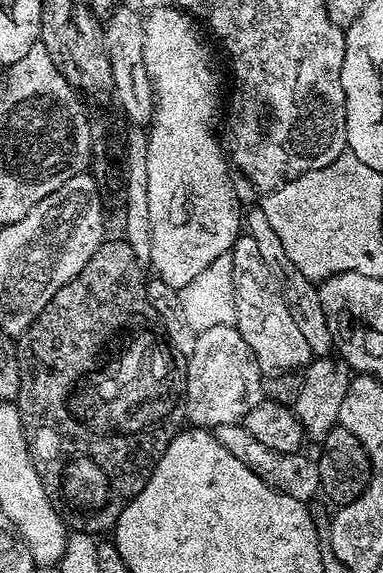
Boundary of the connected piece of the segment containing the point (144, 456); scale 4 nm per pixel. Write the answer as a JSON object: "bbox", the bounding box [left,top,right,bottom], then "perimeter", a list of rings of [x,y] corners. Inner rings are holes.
{"bbox":[16,237,185,536],"perimeter":[[[119,237],[108,238],[99,246],[97,253],[89,257],[89,265],[85,265],[85,269],[81,269],[81,273],[77,273],[77,277],[70,279],[64,287],[57,289],[49,305],[41,309],[41,313],[31,322],[29,329],[25,329],[17,339],[16,355],[17,361],[20,362],[20,391],[17,406],[23,435],[27,439],[27,448],[33,465],[39,463],[36,467],[37,477],[41,477],[41,485],[45,485],[45,493],[53,509],[71,531],[86,531],[87,534],[94,536],[98,536],[99,531],[110,532],[121,517],[127,499],[142,487],[151,465],[157,458],[161,458],[159,453],[167,446],[167,439],[175,438],[185,423],[185,375],[180,364],[179,367],[175,364],[177,356],[171,350],[171,344],[167,342],[157,322],[155,311],[147,300],[147,279],[143,271],[145,271],[144,264],[139,263],[127,242]]]}

